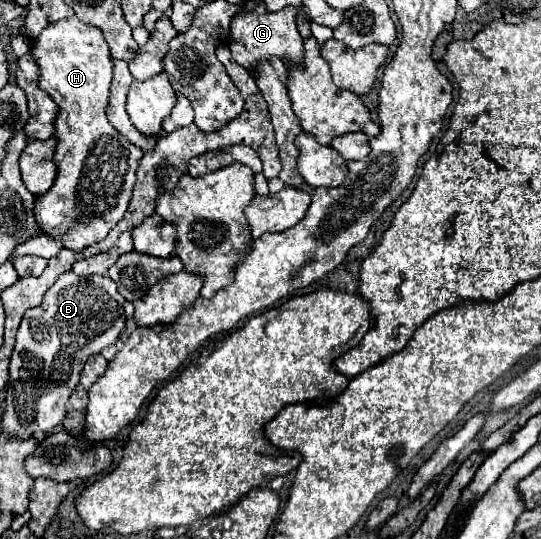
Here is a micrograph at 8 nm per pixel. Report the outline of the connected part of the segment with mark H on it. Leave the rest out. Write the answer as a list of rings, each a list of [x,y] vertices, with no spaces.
[[[77,17],[61,19],[41,31],[31,53],[41,69],[39,87],[47,91],[61,109],[55,121],[57,147],[53,161],[57,165],[57,177],[53,187],[37,197],[33,215],[45,237],[61,241],[65,249],[79,253],[105,239],[113,225],[125,215],[143,151],[129,143],[107,121],[105,109],[113,65],[99,29],[81,23]]]

